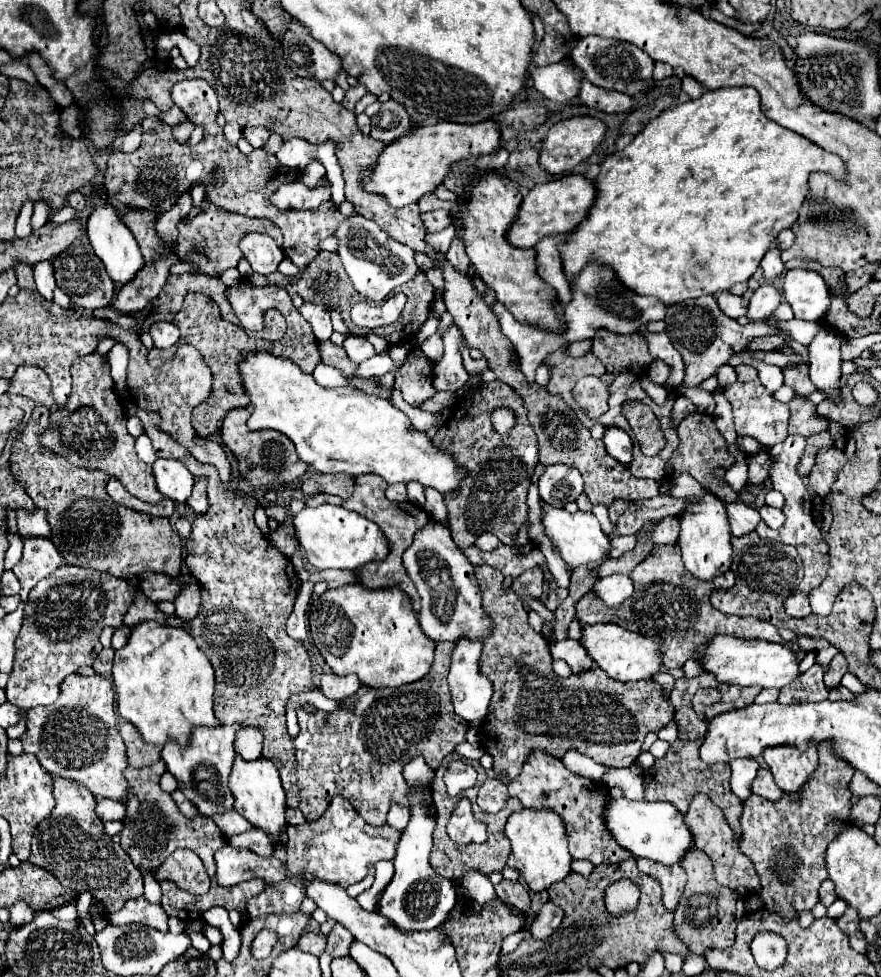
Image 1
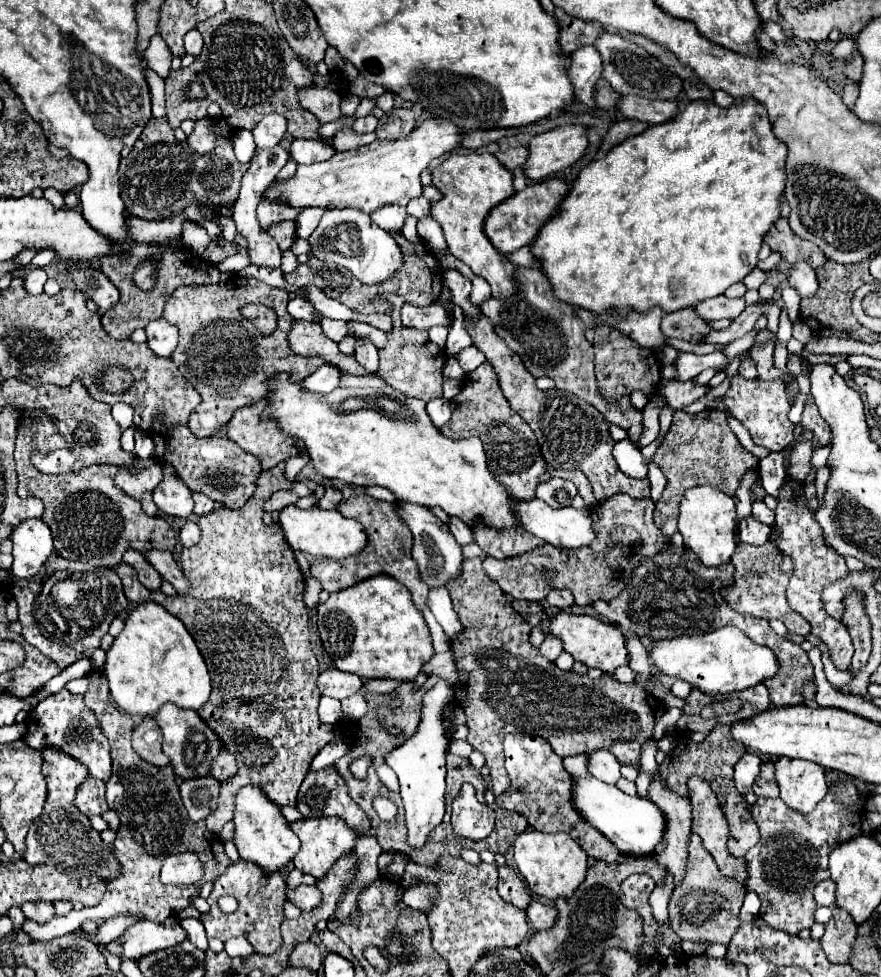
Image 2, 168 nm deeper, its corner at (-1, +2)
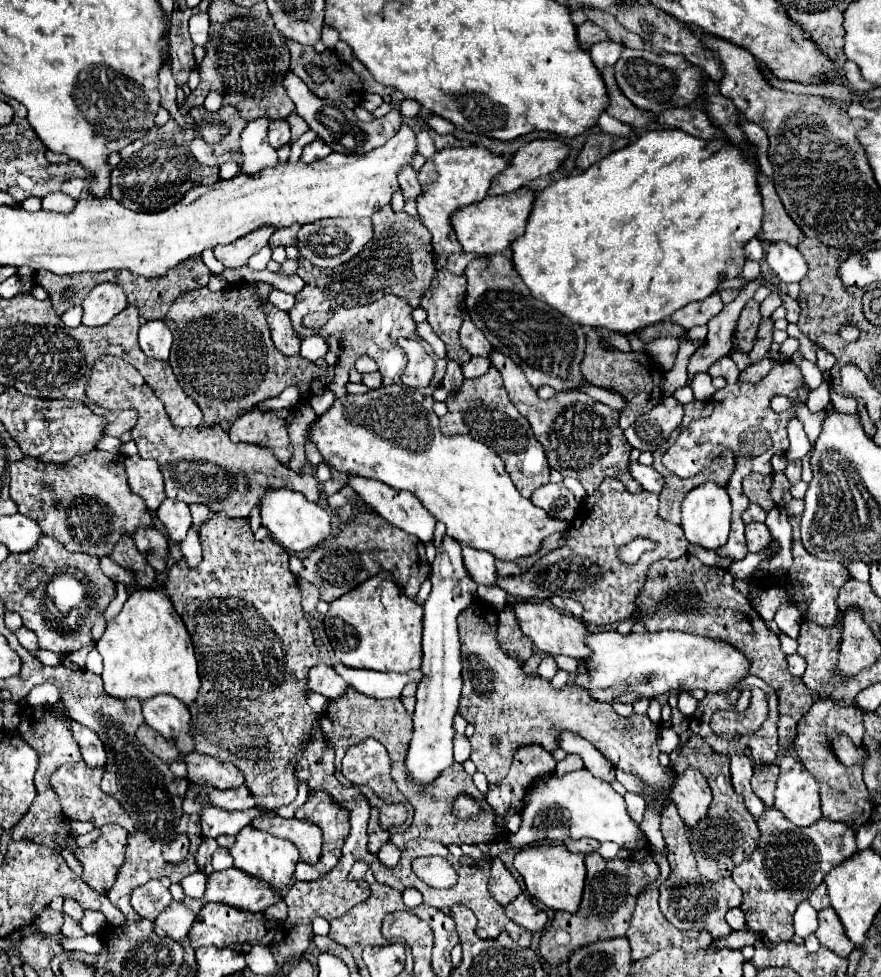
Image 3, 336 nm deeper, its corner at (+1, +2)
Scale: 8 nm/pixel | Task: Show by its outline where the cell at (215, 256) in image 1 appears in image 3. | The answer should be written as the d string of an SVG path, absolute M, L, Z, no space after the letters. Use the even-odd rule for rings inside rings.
M295 226L277 228L275 234L273 234L271 240L269 240L269 246L271 246L271 248L277 248L277 246L295 246L295 242L297 242L297 232L299 232L299 228L295 228Z

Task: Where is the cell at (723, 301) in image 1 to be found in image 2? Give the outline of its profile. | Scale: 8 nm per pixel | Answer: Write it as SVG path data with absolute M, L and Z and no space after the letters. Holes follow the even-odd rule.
M723 294L721 296L715 296L715 298L707 298L703 300L701 304L695 306L695 314L705 320L705 322L711 322L711 320L721 320L721 318L729 318L729 320L735 320L745 308L745 298L737 298L737 300L729 300L725 298Z

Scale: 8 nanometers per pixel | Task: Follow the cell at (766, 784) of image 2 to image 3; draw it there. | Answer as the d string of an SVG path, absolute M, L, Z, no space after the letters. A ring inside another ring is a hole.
M755 764L755 770L753 770L753 778L751 778L751 788L753 792L763 800L763 804L769 808L773 806L773 790L775 790L775 784L777 784L777 776L779 776L779 768L777 764Z

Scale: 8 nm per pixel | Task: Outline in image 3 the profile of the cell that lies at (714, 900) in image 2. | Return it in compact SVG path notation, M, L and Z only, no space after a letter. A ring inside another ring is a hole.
M669 804L663 810L661 832L665 836L665 844L667 844L667 850L669 850L667 858L669 858L669 864L671 864L671 874L659 888L661 912L679 930L705 930L713 936L713 940L729 936L733 930L725 922L725 914L727 914L729 908L741 904L743 892L737 888L737 884L733 884L731 878L725 878L725 880L719 880L719 882L711 882L711 880L701 878L701 874L697 870L697 860L695 860L691 844L687 840L685 824L683 824L681 816L677 814L675 804Z

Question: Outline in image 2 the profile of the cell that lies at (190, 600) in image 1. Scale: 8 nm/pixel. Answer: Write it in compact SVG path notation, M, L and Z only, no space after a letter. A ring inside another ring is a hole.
M149 550L149 552L145 554L145 558L147 558L147 562L149 562L163 578L167 578L167 580L177 588L177 592L187 592L187 588L189 588L191 584L187 584L187 578L183 576L183 572L181 572L181 568L179 568L179 564L175 562L175 558L173 558L171 552L165 552L165 550Z

